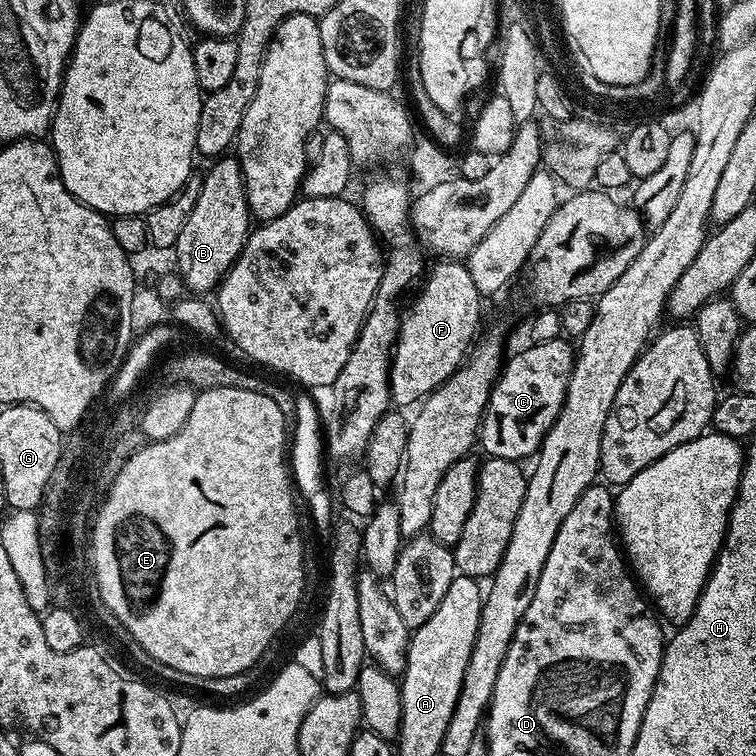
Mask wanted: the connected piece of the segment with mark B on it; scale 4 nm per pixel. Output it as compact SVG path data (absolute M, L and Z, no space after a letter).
M225 154L213 164L216 165L208 173L203 173L198 202L194 202L194 210L190 210L174 249L176 270L185 287L194 294L206 294L206 291L212 292L219 287L220 281L240 257L252 223L239 159Z

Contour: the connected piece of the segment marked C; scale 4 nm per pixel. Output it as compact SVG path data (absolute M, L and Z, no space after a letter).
M567 339L551 340L541 344L529 343L512 361L505 363L502 373L492 388L492 396L488 400L488 409L480 422L478 433L479 447L488 451L487 455L494 460L515 460L524 462L524 459L535 457L544 444L548 431L554 426L560 411L564 406L566 390L570 382L572 367L576 361L573 345L568 345Z

